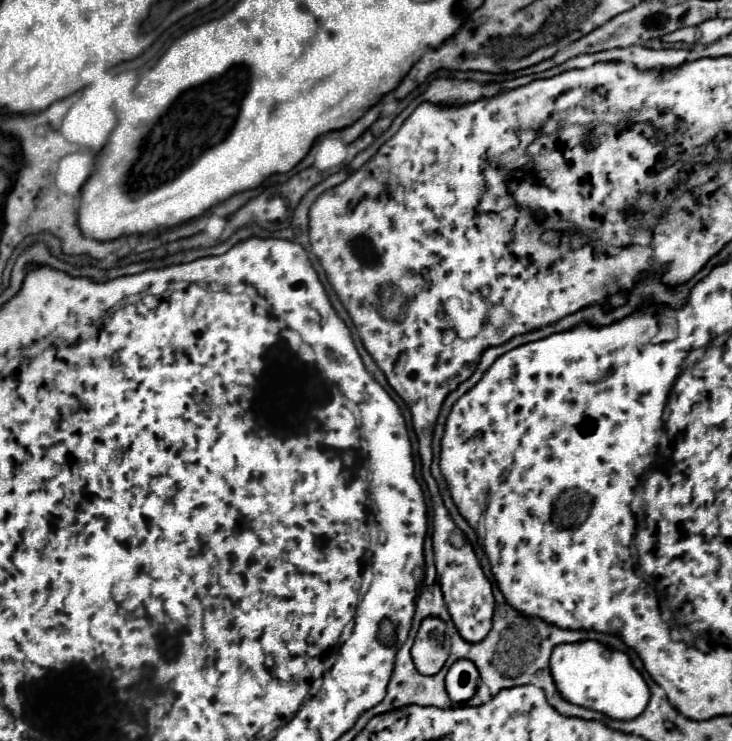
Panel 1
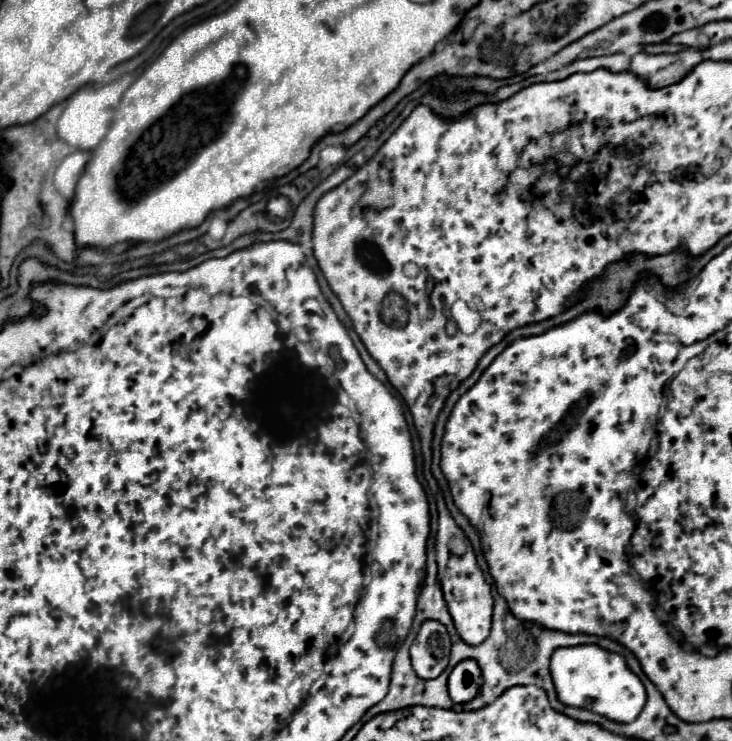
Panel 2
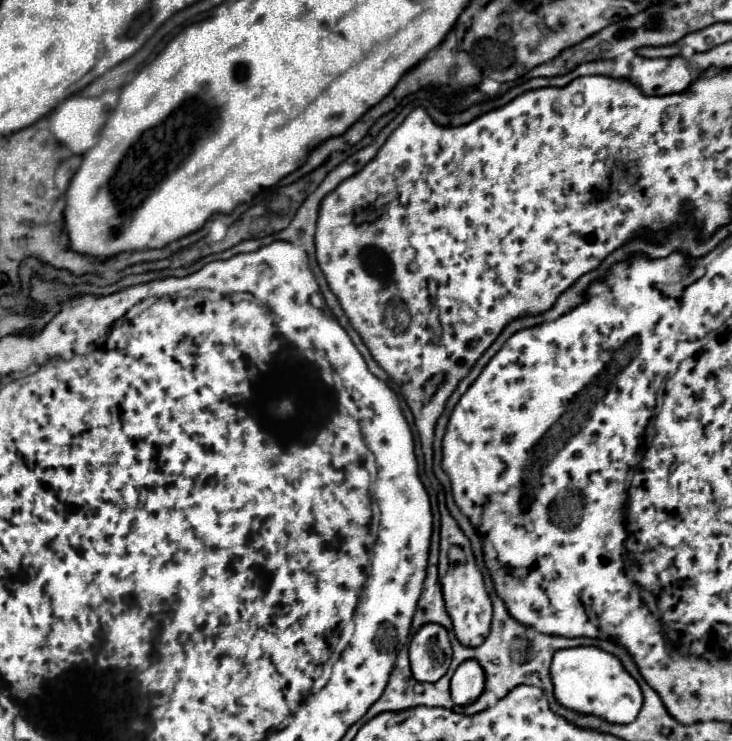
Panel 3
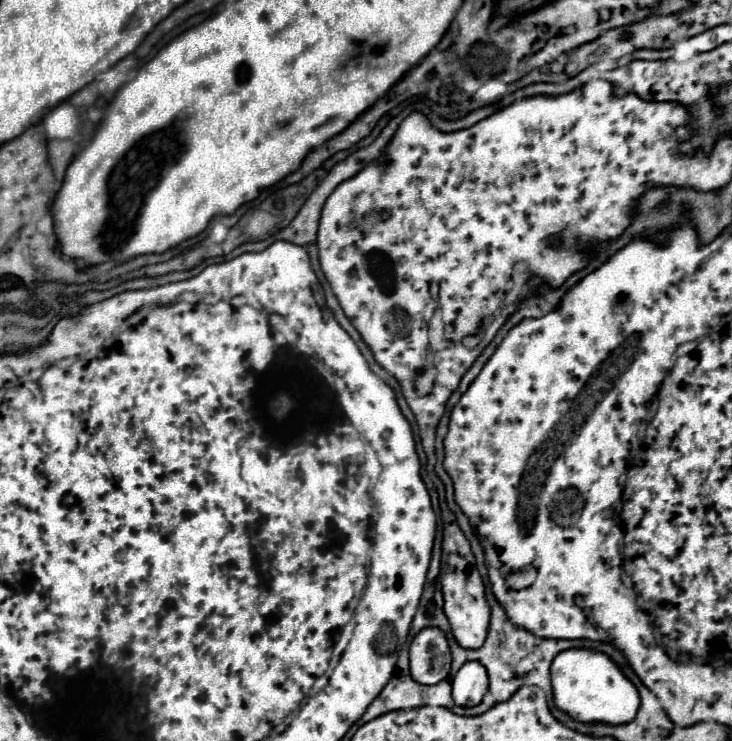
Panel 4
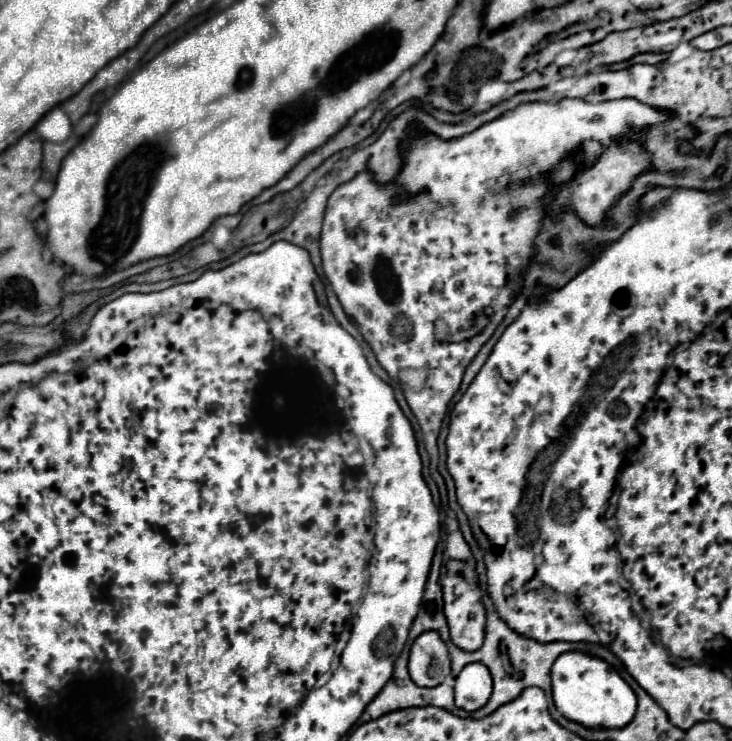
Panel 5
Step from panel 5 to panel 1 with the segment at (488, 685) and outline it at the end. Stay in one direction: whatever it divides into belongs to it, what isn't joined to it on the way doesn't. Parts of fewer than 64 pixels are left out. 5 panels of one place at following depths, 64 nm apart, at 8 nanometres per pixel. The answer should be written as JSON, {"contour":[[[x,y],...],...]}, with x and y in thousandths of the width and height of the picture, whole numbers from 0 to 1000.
{"contour":[[[623,891],[609,910],[609,934],[617,947],[631,950],[650,937],[653,920],[653,904],[642,891]]]}

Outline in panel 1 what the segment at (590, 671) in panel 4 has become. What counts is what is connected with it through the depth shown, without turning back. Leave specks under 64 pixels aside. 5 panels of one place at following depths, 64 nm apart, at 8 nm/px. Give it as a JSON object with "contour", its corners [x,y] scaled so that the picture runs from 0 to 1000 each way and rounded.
{"contour":[[[814,864],[757,872],[751,904],[765,937],[776,947],[822,961],[839,972],[866,972],[885,953],[888,928],[880,920],[877,910],[861,893],[858,883],[836,877]]]}

